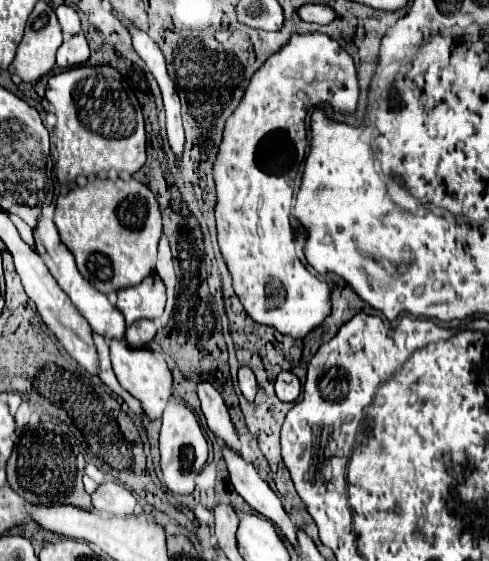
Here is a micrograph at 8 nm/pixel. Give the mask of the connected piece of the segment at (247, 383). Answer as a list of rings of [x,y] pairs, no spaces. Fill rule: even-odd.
[[[240,366],[238,384],[240,384],[240,390],[242,390],[244,398],[254,400],[254,396],[256,396],[256,378],[254,378],[254,372],[248,366]]]

